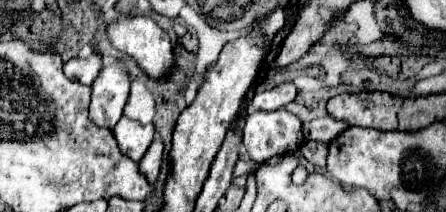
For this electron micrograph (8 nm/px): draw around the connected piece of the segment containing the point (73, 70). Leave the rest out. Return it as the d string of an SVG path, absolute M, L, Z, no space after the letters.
M92 52L88 58L72 58L64 64L64 74L82 84L92 84L102 68L102 56Z

